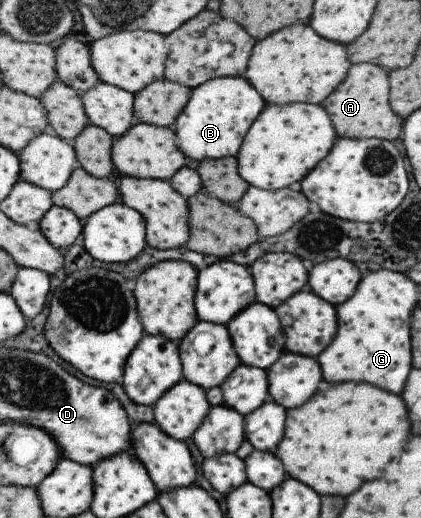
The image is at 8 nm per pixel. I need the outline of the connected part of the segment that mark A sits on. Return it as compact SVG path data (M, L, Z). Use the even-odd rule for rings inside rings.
M368 62L351 64L342 81L322 100L320 105L328 114L337 137L376 138L391 142L400 137L403 119L390 109L386 71Z

